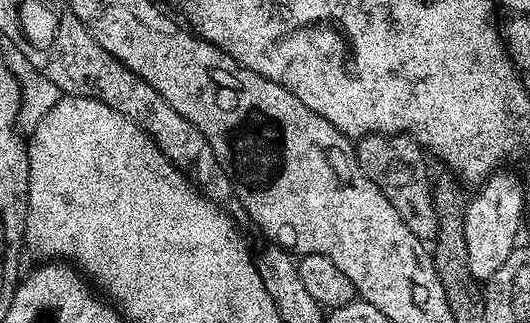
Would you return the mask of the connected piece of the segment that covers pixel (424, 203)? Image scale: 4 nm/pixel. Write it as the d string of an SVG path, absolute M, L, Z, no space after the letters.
M367 138L357 139L356 153L360 168L388 196L388 204L400 212L400 220L421 242L430 244L438 237L437 214L433 204L432 177L426 171L426 158L416 140L406 138Z

